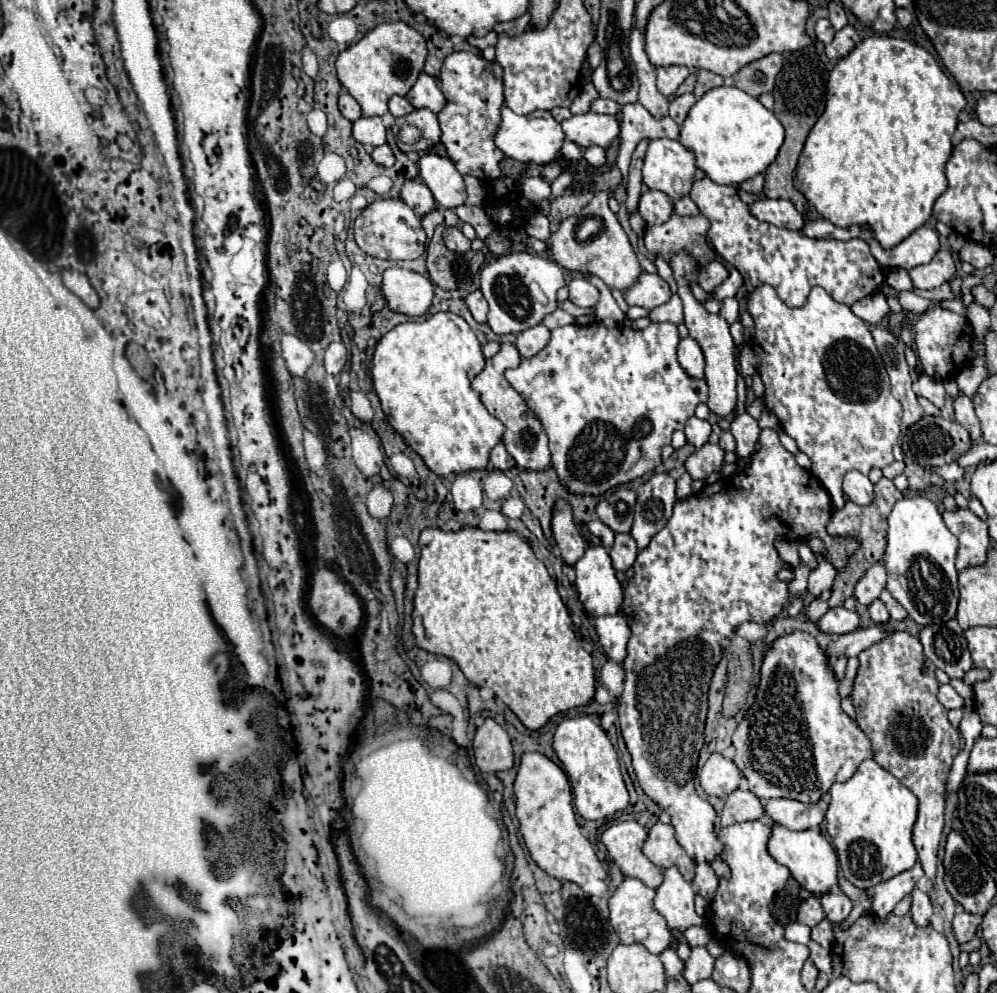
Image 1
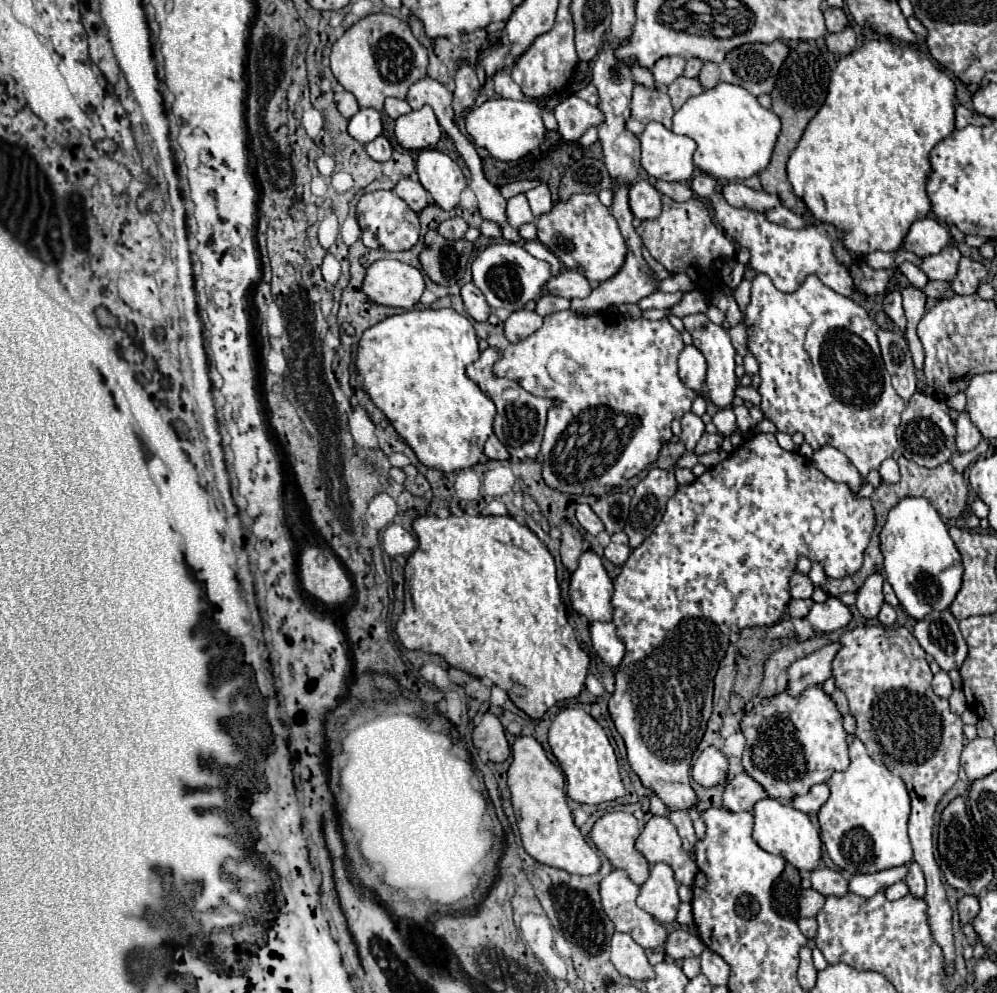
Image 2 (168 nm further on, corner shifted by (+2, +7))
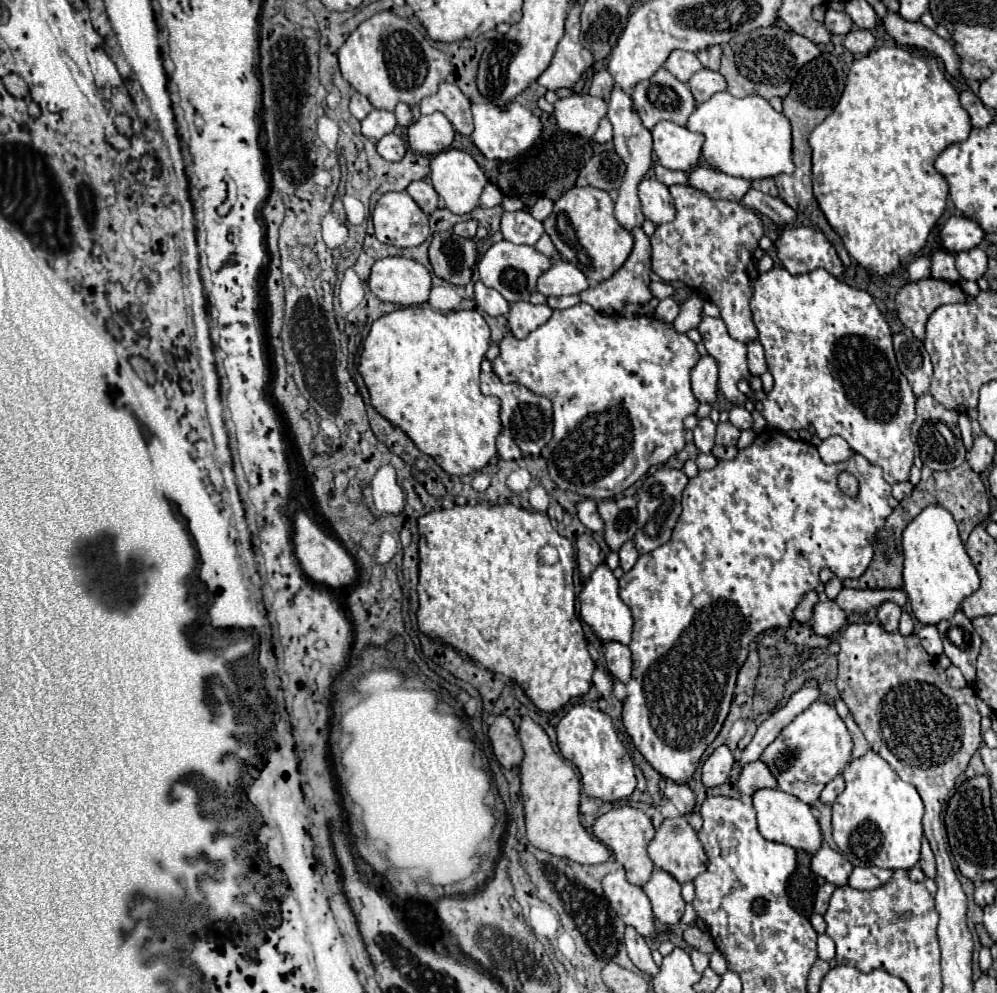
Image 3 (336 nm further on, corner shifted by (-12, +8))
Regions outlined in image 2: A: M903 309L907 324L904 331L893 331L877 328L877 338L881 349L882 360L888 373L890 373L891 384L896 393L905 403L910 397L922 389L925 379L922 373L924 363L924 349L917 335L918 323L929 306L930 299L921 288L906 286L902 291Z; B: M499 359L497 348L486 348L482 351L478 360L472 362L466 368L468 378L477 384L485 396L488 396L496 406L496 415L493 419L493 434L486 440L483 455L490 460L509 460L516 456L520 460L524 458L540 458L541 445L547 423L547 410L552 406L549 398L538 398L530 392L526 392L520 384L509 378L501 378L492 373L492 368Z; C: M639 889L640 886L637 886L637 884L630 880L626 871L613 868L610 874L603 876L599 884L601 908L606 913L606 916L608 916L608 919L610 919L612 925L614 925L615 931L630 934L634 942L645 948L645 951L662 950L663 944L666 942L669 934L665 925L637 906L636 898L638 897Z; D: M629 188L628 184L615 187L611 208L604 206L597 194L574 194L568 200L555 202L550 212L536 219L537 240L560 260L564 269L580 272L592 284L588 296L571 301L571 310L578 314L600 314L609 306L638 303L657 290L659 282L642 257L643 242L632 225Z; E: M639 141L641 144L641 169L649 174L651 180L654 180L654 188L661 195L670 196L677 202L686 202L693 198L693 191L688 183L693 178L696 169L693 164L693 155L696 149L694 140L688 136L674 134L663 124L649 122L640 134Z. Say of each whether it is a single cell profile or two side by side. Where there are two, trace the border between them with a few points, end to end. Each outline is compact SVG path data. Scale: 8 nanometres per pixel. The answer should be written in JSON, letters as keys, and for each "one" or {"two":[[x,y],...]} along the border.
{"A":{"two":[[900,332],[912,358],[918,388]]},"B":{"two":[[493,433],[504,446],[509,457]]},"C":"one","D":{"two":[[610,208],[610,213],[625,242],[625,258],[621,266],[612,275],[592,284]]},"E":{"two":[[654,180],[656,178],[665,181],[688,182]]}}

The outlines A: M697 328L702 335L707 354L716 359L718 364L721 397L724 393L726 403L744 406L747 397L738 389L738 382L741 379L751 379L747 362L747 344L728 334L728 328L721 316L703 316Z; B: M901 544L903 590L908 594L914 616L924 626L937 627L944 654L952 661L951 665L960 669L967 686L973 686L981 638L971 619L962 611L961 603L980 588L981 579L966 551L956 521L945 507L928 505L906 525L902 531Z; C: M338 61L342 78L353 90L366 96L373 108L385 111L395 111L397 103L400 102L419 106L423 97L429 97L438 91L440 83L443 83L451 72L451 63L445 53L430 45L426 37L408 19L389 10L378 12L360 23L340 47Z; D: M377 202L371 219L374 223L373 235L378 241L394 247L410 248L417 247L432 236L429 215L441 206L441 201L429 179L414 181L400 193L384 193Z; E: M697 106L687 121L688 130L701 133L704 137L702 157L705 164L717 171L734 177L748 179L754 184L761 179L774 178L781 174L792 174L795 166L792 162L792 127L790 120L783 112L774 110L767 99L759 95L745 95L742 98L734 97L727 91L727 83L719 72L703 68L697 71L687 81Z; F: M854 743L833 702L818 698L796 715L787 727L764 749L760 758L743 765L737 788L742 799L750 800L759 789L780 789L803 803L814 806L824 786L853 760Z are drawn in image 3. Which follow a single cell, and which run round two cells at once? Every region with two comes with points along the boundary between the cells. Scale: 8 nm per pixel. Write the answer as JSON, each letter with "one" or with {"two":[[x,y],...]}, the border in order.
{"A":"one","B":{"two":[[960,608],[949,618],[944,618],[934,625]]},"C":"one","D":{"two":[[406,191],[416,204],[428,215]]},"E":{"two":[[726,90],[719,90],[697,104]]},"F":{"two":[[759,759],[767,766],[769,772],[775,778],[777,788]]}}

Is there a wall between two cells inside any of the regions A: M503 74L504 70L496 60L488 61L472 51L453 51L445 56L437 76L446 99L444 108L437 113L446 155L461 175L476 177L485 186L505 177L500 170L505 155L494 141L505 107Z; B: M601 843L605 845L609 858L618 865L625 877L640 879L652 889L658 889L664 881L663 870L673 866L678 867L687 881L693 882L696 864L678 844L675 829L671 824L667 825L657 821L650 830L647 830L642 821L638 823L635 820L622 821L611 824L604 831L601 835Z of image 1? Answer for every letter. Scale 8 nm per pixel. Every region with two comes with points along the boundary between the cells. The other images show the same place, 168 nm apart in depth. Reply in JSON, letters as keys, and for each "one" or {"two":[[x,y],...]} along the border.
{"A":"one","B":{"two":[[649,830],[641,851],[662,870]]}}

